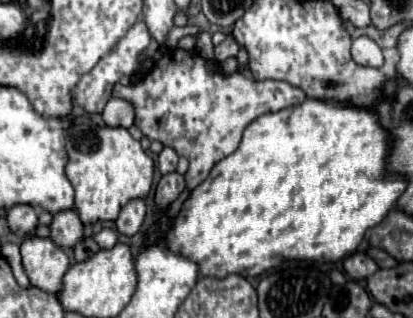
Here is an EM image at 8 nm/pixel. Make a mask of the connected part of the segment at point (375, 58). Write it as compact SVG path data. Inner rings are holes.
M361 36L357 40L353 40L351 46L351 56L357 64L361 66L371 66L371 68L381 68L383 66L383 54L381 48L377 46L375 40Z

